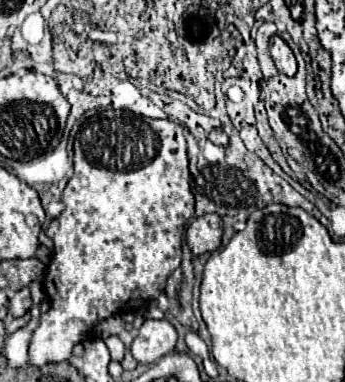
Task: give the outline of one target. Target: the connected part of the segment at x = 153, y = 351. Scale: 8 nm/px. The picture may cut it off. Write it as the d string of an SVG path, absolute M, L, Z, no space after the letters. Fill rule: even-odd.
M147 319L131 345L131 355L143 365L153 365L163 355L171 353L175 349L175 343L177 331L167 319Z

